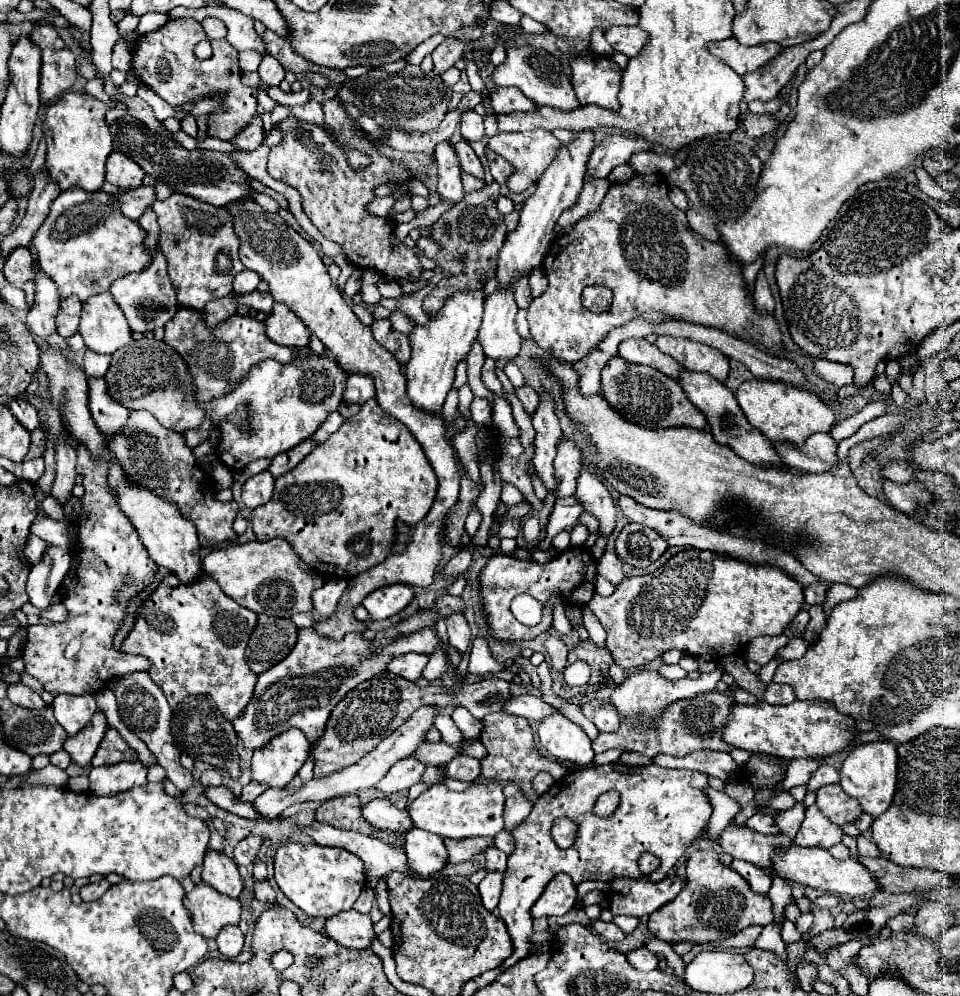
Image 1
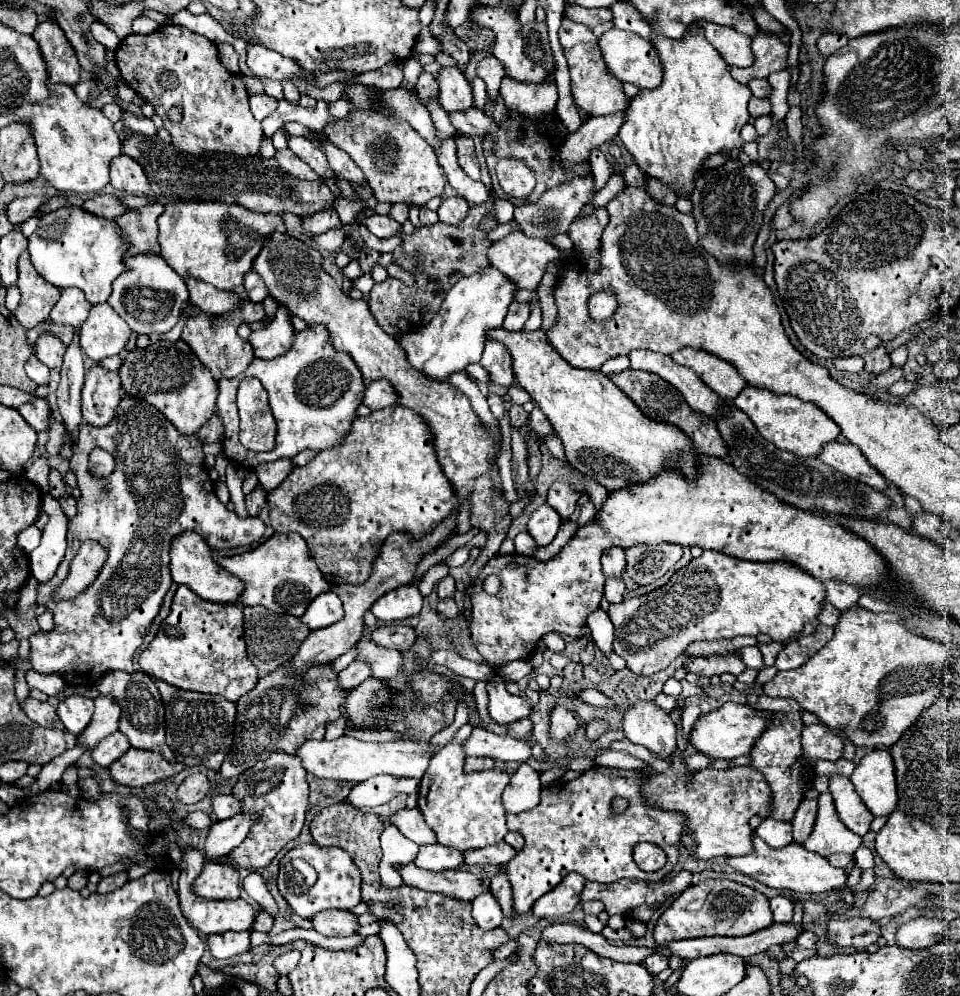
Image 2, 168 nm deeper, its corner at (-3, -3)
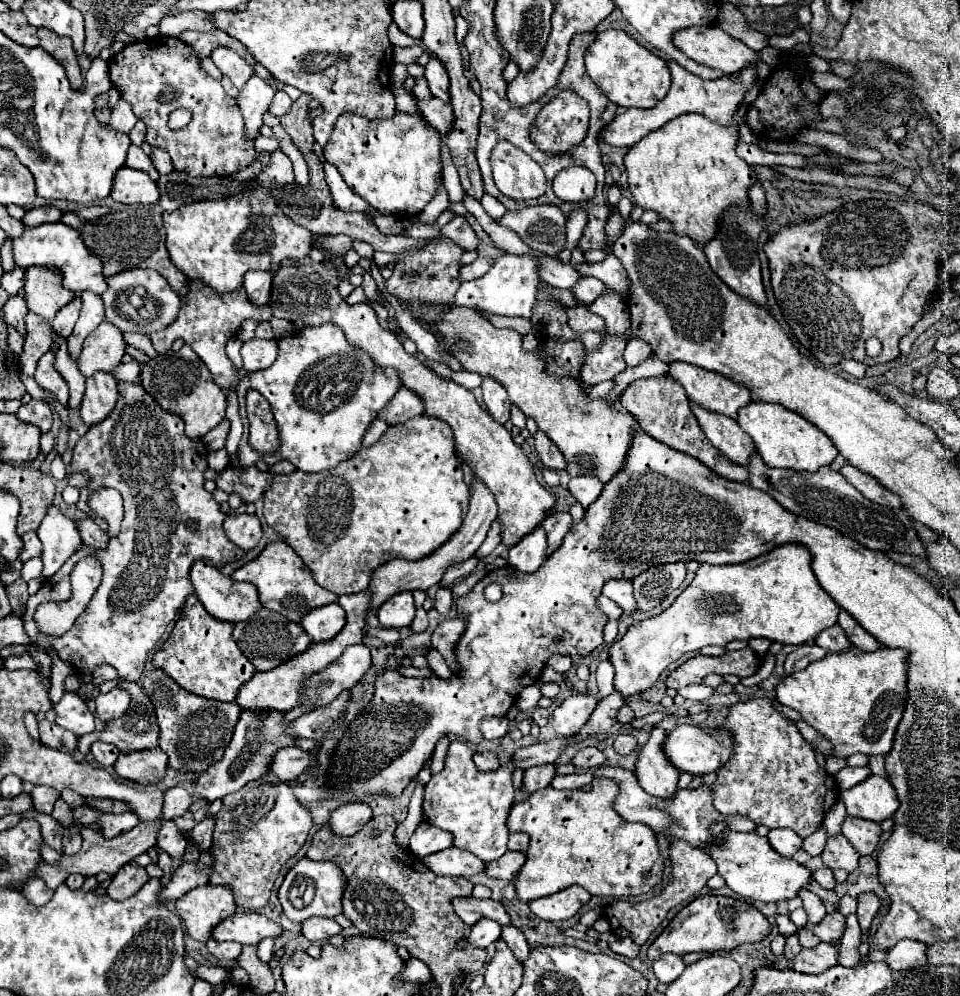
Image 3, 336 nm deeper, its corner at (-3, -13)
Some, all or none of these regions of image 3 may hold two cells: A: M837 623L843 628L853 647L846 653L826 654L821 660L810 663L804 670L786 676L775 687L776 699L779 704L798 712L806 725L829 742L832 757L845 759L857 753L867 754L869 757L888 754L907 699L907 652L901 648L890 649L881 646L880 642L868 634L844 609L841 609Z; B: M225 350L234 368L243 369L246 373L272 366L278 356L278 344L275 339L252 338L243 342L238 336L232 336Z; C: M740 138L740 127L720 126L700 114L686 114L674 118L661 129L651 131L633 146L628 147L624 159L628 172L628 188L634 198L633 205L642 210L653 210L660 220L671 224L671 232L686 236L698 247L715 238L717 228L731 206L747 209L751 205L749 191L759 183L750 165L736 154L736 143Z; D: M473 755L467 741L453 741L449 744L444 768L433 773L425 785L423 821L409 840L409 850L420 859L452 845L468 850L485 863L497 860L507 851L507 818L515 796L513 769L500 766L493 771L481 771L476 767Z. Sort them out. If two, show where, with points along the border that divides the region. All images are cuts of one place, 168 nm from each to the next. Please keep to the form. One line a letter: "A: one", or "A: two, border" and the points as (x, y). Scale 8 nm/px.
A: two, border (881, 646), (874, 651), (868, 652), (853, 647)
B: two, border (244, 342), (239, 349), (242, 368)
C: one
D: two, border (423, 821), (447, 829), (453, 836), (453, 844)

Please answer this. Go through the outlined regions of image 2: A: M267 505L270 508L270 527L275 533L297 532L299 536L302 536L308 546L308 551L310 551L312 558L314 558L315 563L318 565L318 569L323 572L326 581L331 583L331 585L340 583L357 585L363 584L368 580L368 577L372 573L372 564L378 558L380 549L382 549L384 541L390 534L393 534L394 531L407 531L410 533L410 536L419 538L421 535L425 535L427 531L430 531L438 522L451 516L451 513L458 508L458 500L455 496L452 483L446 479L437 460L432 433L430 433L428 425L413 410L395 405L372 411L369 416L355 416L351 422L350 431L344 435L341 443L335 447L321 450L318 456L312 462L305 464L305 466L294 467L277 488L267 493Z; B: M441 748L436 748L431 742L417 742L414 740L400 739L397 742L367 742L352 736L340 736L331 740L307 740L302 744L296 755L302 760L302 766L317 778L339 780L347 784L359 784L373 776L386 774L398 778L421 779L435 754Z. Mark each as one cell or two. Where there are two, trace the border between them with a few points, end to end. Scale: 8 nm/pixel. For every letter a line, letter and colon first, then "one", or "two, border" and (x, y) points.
A: one
B: one

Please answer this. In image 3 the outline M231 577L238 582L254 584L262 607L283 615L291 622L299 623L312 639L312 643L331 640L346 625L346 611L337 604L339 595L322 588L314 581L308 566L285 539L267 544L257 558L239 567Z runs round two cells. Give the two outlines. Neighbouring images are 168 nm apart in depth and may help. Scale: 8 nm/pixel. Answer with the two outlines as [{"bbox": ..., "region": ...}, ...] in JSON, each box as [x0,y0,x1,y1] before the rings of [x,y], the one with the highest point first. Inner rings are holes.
[{"bbox":[232,540,339,623],"region":[[[283,540],[267,544],[257,558],[239,567],[232,574],[232,579],[238,582],[251,582],[259,592],[263,608],[283,615],[291,622],[300,623],[306,614],[314,608],[337,603],[339,595],[322,588],[314,581],[310,569],[298,553]]]},{"bbox":[299,603,346,643],"region":[[[333,603],[310,610],[299,623],[312,639],[312,643],[327,642],[334,638],[346,625],[346,611],[340,604]]]}]

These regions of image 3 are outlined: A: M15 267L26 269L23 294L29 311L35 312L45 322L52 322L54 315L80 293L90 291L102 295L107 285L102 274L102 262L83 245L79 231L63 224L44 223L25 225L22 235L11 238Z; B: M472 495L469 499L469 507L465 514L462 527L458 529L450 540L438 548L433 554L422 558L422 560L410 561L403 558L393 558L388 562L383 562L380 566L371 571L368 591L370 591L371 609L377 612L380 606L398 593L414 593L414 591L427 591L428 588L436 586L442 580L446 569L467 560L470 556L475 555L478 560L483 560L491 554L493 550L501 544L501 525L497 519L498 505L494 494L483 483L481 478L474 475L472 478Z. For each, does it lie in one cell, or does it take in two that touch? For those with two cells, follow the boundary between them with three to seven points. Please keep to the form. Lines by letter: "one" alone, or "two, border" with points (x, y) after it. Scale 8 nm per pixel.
A: two, border (26, 269), (33, 265), (53, 267), (61, 274), (61, 283), (78, 295)
B: two, border (496, 518), (489, 524), (490, 527), (486, 536), (474, 554)

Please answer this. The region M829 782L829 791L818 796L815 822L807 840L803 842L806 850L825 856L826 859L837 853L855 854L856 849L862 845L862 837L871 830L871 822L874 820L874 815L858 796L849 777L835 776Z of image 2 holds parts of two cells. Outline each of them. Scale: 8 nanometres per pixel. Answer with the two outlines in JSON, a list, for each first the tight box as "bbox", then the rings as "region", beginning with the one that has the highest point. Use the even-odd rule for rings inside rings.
[{"bbox":[829,776,874,837],"region":[[[835,776],[829,782],[829,792],[840,821],[858,837],[864,837],[871,830],[874,815],[858,796],[849,777]]]},{"bbox":[803,791,862,859],"region":[[[829,791],[818,796],[815,822],[803,845],[809,852],[826,859],[837,853],[853,855],[862,845],[862,837],[848,830],[840,821]]]}]

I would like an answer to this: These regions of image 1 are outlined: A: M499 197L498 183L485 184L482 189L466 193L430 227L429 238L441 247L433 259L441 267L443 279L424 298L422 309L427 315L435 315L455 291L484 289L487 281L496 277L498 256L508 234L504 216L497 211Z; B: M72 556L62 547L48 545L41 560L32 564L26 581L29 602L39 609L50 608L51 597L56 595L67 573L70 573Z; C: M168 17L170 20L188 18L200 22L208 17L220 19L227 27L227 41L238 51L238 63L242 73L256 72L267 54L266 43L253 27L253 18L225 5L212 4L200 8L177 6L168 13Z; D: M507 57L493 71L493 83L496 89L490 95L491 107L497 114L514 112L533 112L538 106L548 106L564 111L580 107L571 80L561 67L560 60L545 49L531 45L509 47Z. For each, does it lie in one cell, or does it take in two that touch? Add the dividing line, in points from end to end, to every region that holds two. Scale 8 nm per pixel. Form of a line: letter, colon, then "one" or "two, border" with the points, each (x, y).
A: one
B: one
C: two, border (238, 52), (255, 50), (263, 56)
D: two, border (496, 87), (516, 87), (538, 105)

